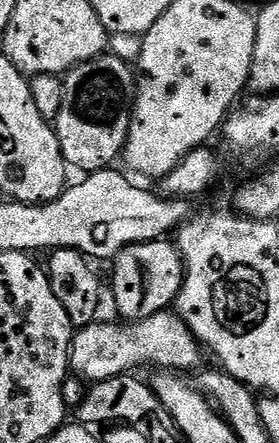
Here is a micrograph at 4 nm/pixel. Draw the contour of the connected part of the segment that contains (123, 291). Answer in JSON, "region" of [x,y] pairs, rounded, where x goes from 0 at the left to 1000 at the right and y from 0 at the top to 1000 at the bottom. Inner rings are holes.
{"region":[[[577,537],[520,551],[473,551],[444,560],[398,589],[401,677],[434,725],[520,722],[552,709],[613,698],[631,666],[659,643],[659,585],[613,540]]]}

